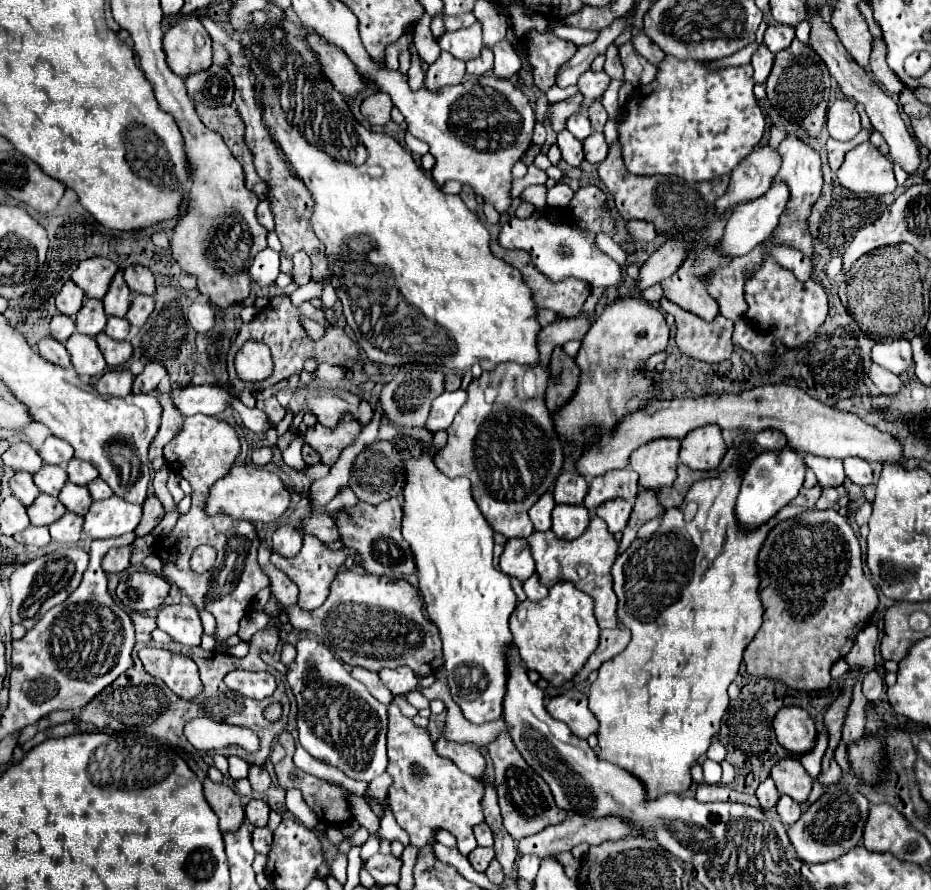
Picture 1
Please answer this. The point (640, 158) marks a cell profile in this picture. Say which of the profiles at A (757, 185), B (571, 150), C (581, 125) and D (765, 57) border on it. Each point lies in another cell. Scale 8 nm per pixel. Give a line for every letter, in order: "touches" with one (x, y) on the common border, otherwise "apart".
A: touches (747, 156)
B: apart
C: apart
D: touches (752, 73)

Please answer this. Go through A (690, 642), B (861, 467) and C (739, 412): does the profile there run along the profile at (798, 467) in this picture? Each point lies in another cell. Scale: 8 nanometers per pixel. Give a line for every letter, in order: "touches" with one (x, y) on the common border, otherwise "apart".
A: touches (737, 520)
B: apart
C: touches (795, 450)

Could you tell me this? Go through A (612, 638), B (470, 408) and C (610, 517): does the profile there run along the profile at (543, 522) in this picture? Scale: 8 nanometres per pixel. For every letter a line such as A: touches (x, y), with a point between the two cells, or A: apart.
A: apart
B: touches (532, 505)
C: apart

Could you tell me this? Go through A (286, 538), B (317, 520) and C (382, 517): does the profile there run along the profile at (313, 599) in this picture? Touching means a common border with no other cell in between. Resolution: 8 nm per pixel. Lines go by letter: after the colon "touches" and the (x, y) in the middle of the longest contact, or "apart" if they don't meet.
A: touches (292, 555)
B: touches (315, 537)
C: touches (354, 552)

